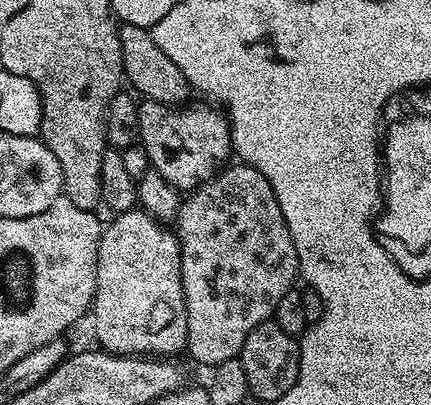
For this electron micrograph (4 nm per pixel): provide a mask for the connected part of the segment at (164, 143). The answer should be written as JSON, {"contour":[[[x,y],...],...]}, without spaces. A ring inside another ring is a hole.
{"contour":[[[147,100],[139,105],[140,142],[147,152],[149,165],[168,184],[181,192],[190,192],[202,183],[208,182],[227,163],[226,158],[232,152],[232,137],[227,115],[213,105],[204,105],[208,106],[198,106],[196,108],[186,106],[181,110],[175,107],[165,106],[159,102],[149,102]]]}

